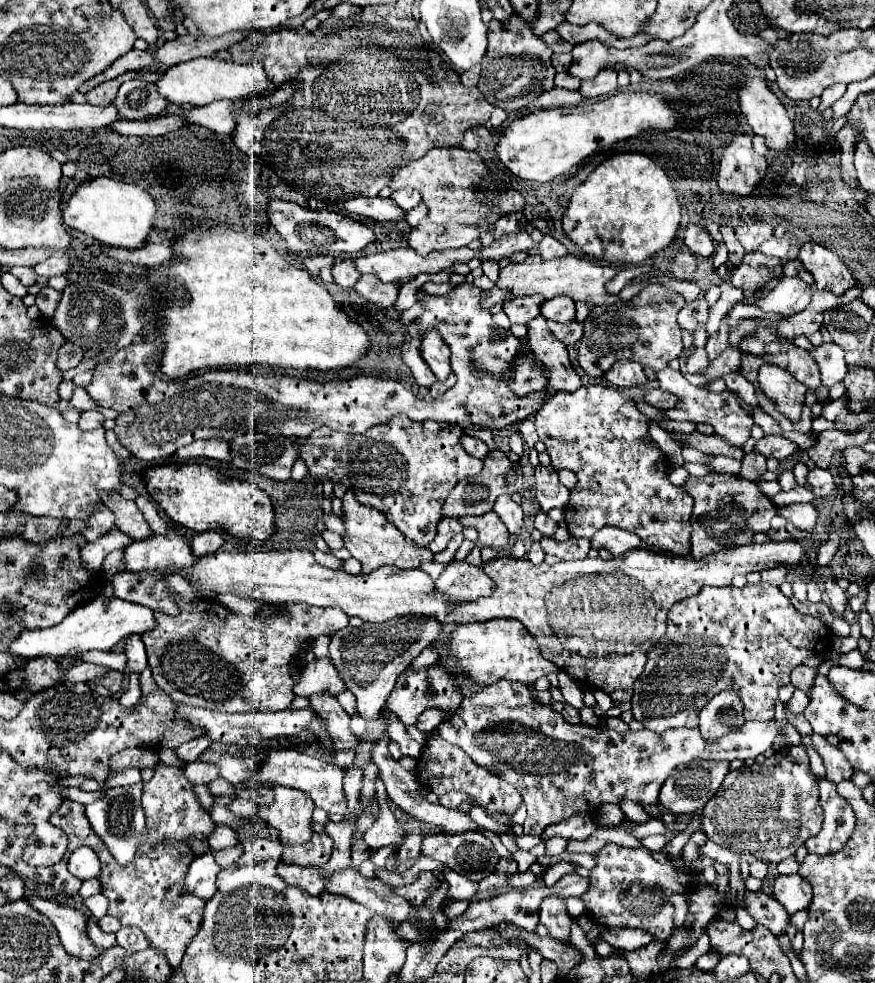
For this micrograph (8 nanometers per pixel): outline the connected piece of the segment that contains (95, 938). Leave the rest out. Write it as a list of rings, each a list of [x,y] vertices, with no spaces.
[[[88,919],[88,921],[86,921],[86,927],[88,927],[88,939],[90,939],[96,947],[108,949],[108,947],[116,945],[116,937],[114,937],[112,933],[104,933],[94,919]]]

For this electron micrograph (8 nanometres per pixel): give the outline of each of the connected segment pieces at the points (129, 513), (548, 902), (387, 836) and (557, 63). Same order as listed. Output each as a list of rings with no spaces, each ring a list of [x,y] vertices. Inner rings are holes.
[[[102,493],[102,503],[116,515],[118,529],[126,535],[130,535],[132,541],[142,541],[148,537],[154,537],[154,531],[146,523],[144,515],[138,511],[134,501],[124,499],[120,493]]]
[[[544,899],[540,907],[540,923],[548,927],[552,939],[570,945],[572,917],[566,915],[564,899]]]
[[[382,779],[376,781],[376,799],[378,799],[378,805],[380,805],[378,819],[364,833],[364,841],[372,851],[376,851],[380,847],[386,847],[390,843],[392,845],[394,843],[402,843],[402,833],[398,833],[398,823],[396,823],[394,811],[390,807],[390,797],[386,793],[386,787],[384,787]]]
[[[562,53],[562,55],[554,55],[552,57],[552,67],[556,69],[556,73],[564,73],[572,63],[572,55],[570,53]]]

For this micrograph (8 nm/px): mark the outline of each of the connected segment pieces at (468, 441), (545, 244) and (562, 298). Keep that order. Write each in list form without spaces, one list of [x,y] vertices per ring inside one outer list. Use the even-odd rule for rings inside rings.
[[[462,435],[462,437],[460,437],[460,443],[462,443],[464,451],[466,451],[468,455],[472,455],[472,457],[484,459],[484,457],[486,457],[486,453],[488,453],[488,447],[486,447],[486,443],[484,443],[484,441],[480,441],[480,439],[476,439],[476,437]]]
[[[550,235],[542,237],[542,241],[538,243],[538,251],[540,251],[540,257],[544,257],[544,259],[554,259],[554,257],[566,255],[566,247]]]
[[[558,295],[554,299],[544,301],[542,307],[540,307],[540,311],[542,311],[542,315],[546,319],[566,323],[566,321],[574,319],[574,301],[570,297],[566,297],[566,295]]]

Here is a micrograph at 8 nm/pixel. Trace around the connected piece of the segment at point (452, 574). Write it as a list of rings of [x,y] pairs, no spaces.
[[[452,561],[446,565],[442,575],[436,579],[436,585],[446,599],[450,599],[450,603],[472,601],[480,595],[490,595],[494,587],[480,567],[474,567],[466,561]]]

